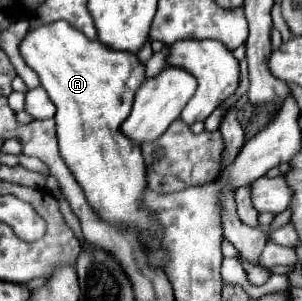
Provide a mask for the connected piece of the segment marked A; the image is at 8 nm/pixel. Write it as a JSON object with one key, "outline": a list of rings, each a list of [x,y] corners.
{"outline":[[[56,21],[50,25],[40,25],[38,29],[30,29],[26,37],[20,41],[18,49],[26,65],[38,73],[42,87],[50,95],[50,101],[56,105],[54,119],[56,119],[60,155],[70,167],[70,171],[74,173],[80,187],[84,189],[90,207],[102,221],[116,225],[124,231],[136,231],[140,235],[140,243],[146,249],[148,265],[164,271],[166,251],[162,247],[162,239],[156,237],[160,223],[154,219],[150,209],[142,205],[142,195],[148,185],[144,159],[142,159],[140,147],[128,141],[128,137],[120,133],[122,121],[130,115],[134,93],[142,85],[142,81],[146,81],[144,65],[138,61],[134,53],[112,51],[100,41],[86,39],[82,33],[78,33],[78,29],[70,27],[70,23],[66,21]]]}

